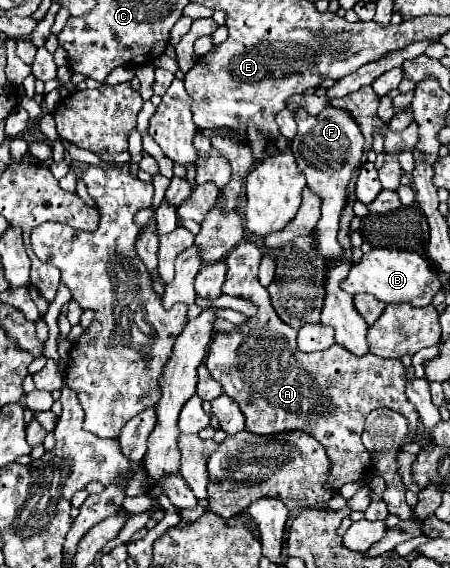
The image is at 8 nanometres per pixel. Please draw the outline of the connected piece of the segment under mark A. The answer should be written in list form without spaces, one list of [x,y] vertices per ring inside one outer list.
[[[242,240],[226,258],[226,282],[222,286],[222,294],[238,296],[238,298],[250,298],[258,304],[258,314],[252,316],[246,324],[238,326],[234,332],[216,332],[214,340],[208,348],[206,366],[216,382],[220,382],[222,390],[234,398],[240,404],[242,414],[246,416],[246,430],[254,434],[274,434],[284,430],[302,430],[310,436],[314,436],[328,452],[328,458],[332,462],[332,474],[328,478],[328,488],[338,490],[346,482],[360,480],[360,476],[368,470],[370,464],[370,452],[364,448],[360,434],[364,432],[364,420],[366,416],[376,408],[396,408],[396,412],[404,414],[410,422],[410,436],[408,442],[416,436],[418,428],[418,412],[406,398],[406,368],[400,360],[394,358],[378,358],[374,354],[364,354],[358,358],[356,354],[346,352],[344,346],[330,346],[330,350],[304,354],[296,348],[296,330],[292,330],[290,324],[282,322],[276,310],[272,308],[270,294],[266,288],[258,282],[258,264],[262,260],[262,250],[254,242]]]

